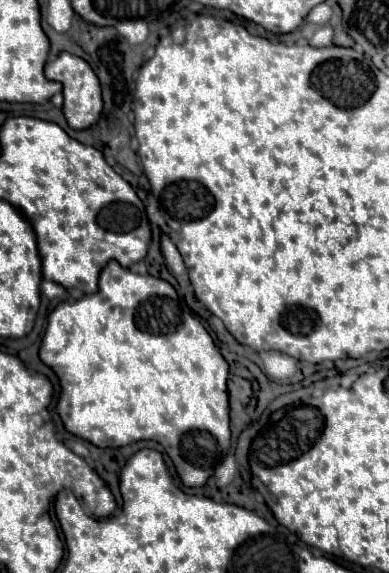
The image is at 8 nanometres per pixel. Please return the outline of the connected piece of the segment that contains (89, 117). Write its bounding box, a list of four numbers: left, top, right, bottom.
[46,53,102,129]

